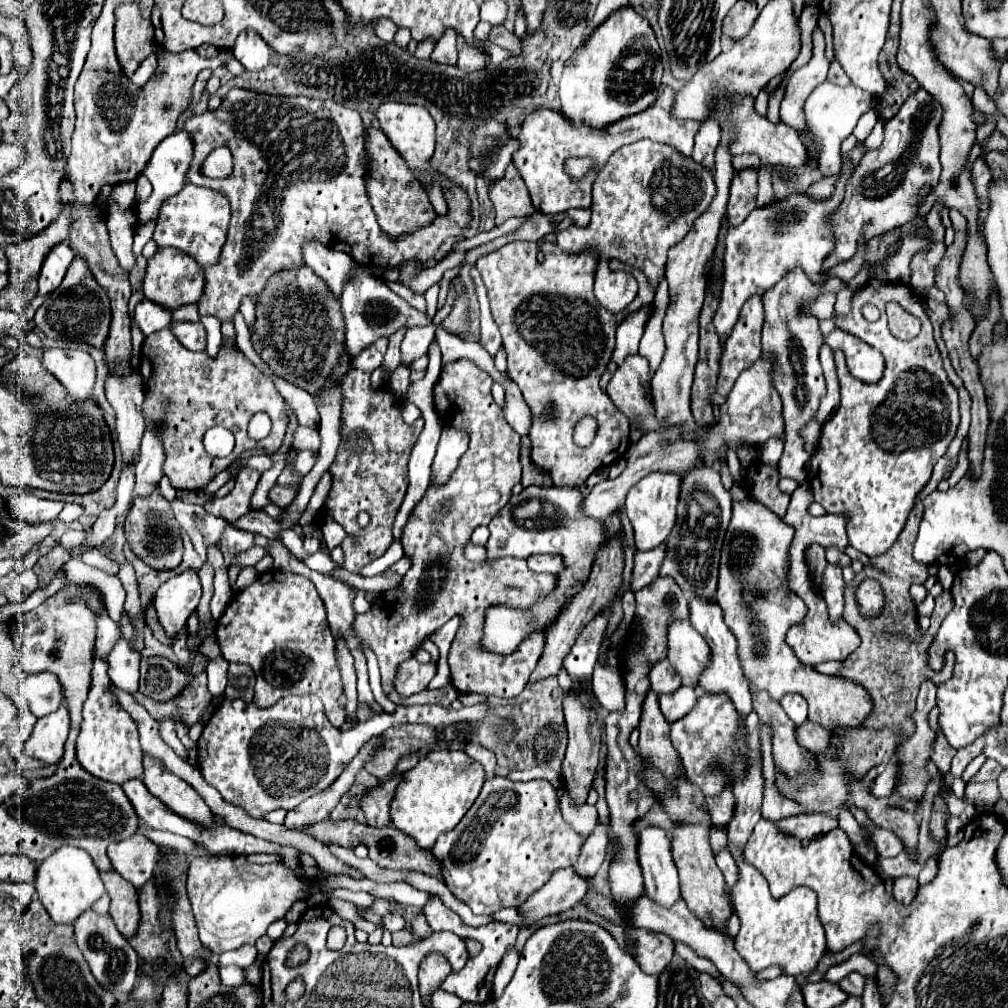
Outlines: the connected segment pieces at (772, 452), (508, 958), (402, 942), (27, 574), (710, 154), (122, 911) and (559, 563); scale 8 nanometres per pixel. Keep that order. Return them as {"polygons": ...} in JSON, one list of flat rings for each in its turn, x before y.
{"polygons":[[[768,440,762,450,760,450,760,460,764,464,778,464,780,456,782,456,782,440]],[[510,949,499,964,493,982,493,996,499,998,511,980,518,965,519,955,516,949]],[[408,928,400,930,400,932,392,932,392,944,394,946,406,946,406,944,412,944,412,942,418,942,418,938]],[[24,570,10,582,10,586,4,590,4,596,8,598,8,602,24,602,36,588,38,578,34,570]],[[704,122,702,128,696,134,696,144,692,152,692,160,696,164,702,164,704,168,714,170,714,154,718,150,718,144,722,140,722,130,716,122]],[[102,872,102,882,106,886,106,892,112,898,110,904,110,916,114,918,116,928,122,932,122,936,130,938,138,930,140,924,140,908,138,908,138,896,136,888,122,880,118,872]],[[538,554,528,558,528,568,532,572,552,572,552,574,562,574,566,570,564,558,558,554]]]}

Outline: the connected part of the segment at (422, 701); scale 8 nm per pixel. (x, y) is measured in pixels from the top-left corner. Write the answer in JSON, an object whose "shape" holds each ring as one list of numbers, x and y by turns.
{"shape":[[449,683,440,689,425,689,407,698,401,696,393,690,388,695,388,698,396,705,411,706,436,704,444,708,448,708,451,706,452,702,458,698,458,695,459,691,456,690,451,683]]}

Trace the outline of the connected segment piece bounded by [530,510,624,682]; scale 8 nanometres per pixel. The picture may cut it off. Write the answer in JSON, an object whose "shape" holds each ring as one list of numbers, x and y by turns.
{"shape":[[614,512,606,522,604,522,604,530,606,530,606,542,604,546,598,550,598,556,594,558,594,568,590,570,590,576,584,584,584,588,574,596,574,600,564,608,564,612,558,616,556,624,550,628,550,632,546,634,546,648,542,658,538,660,536,670,530,676,530,682,538,682,550,676,558,676,562,670,562,660,564,656,570,652,570,648,574,646,578,634,582,632,582,628,596,616,596,612,600,608,604,608,614,596,614,592,620,588,622,584,622,570,624,570,624,548,622,548,622,522,620,522,620,512]]}

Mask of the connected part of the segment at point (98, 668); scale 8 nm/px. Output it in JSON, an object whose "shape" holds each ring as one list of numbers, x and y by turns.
{"shape":[[110,616,98,618,98,636,96,636,96,658,92,668,92,688,88,694,88,700,84,702,84,720,80,726,80,734,76,740,76,756,82,768,86,768,90,774,122,784,132,778,140,778,144,774,142,766,142,750,138,742,138,724,134,718,118,704,116,696,110,692,110,676,108,676,108,662,106,656,114,648,114,644,120,640,120,630]]}

